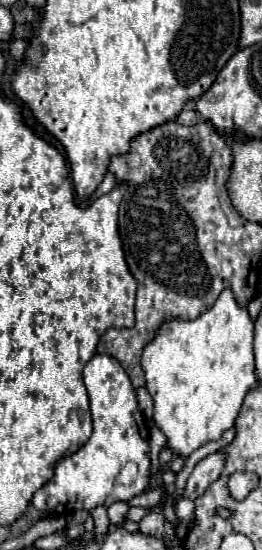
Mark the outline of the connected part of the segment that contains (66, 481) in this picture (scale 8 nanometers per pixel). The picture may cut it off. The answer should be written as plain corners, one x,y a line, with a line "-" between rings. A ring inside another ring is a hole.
98,353
84,367
84,383
88,389
92,423
94,423
92,437
74,455
62,459
56,465
54,477
46,485
42,485
30,501
38,511
50,515
70,515
78,509
92,511
98,505
110,507
114,501
128,501
140,495
148,487
150,431
146,427
142,411
138,409
136,391
126,371
114,357
-
130,461
138,465
136,481
130,487
116,485
118,473

